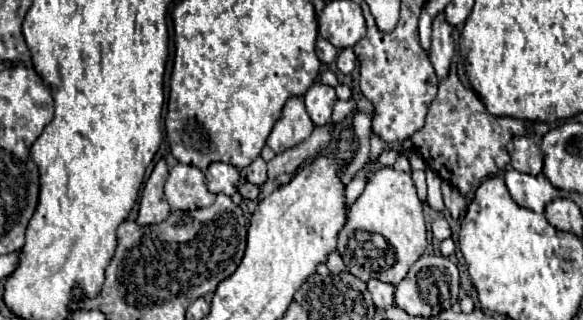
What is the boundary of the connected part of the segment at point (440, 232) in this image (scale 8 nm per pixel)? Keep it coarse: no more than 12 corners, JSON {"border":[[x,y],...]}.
{"border":[[442,216],[432,224],[438,240],[450,238],[450,226]]}

